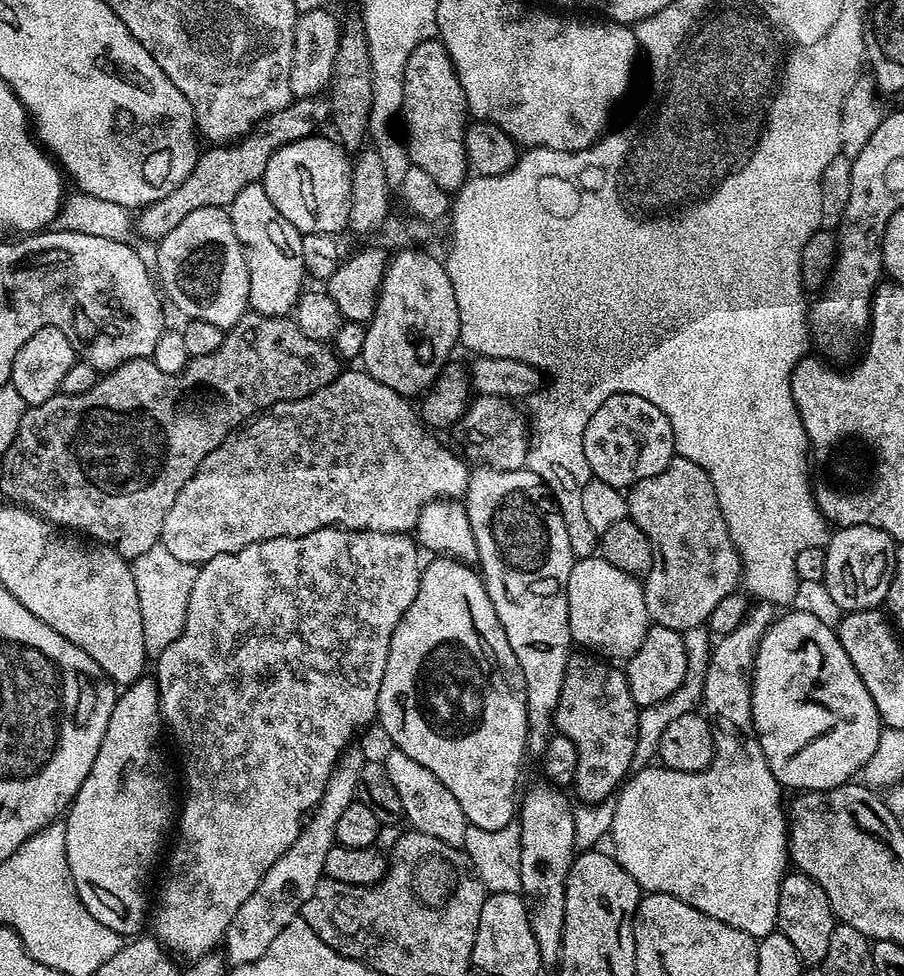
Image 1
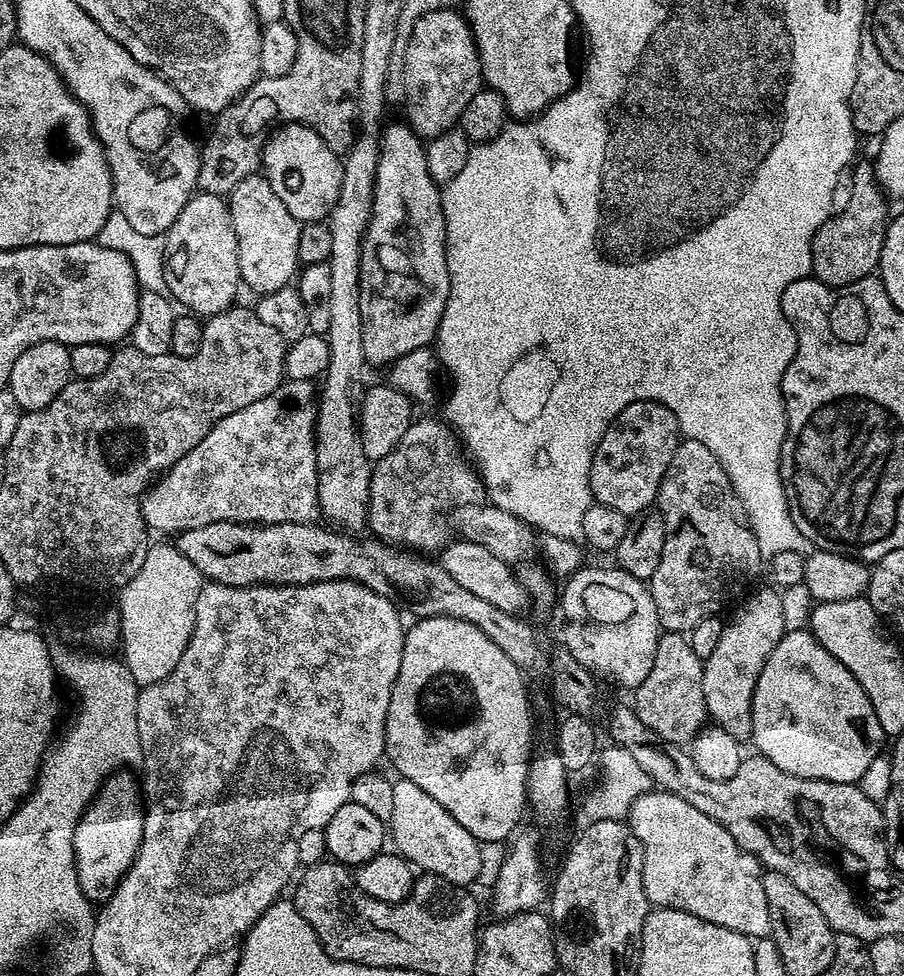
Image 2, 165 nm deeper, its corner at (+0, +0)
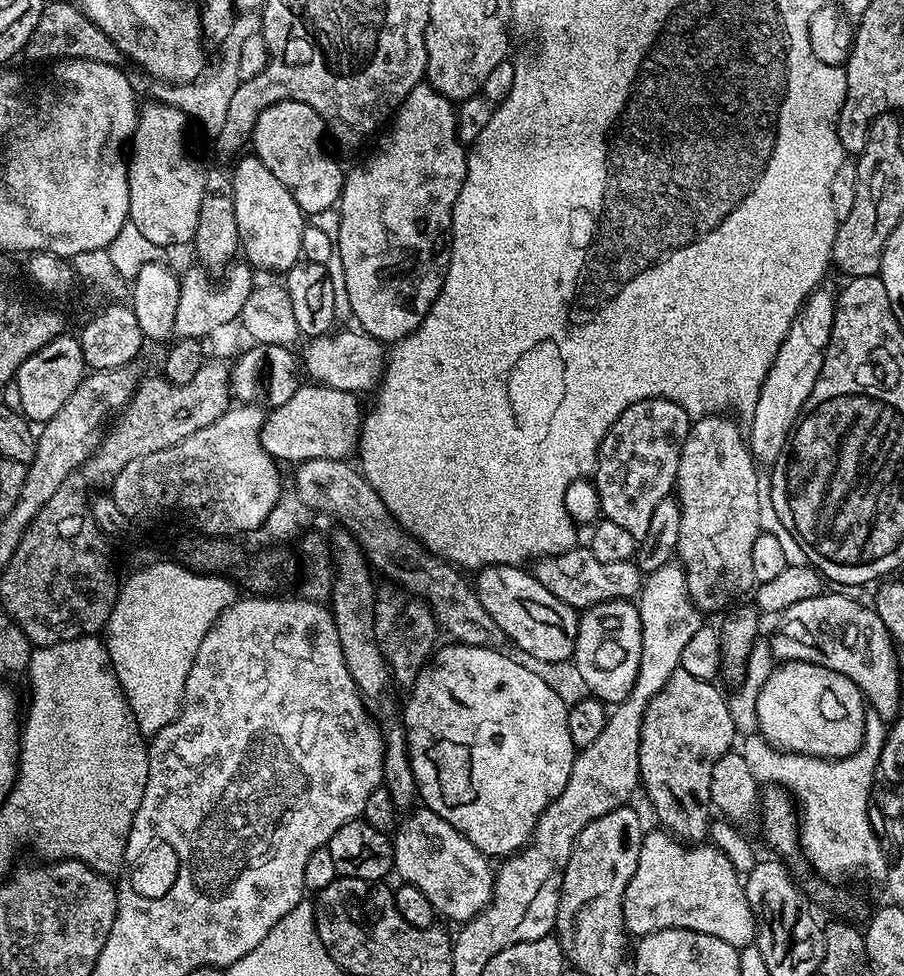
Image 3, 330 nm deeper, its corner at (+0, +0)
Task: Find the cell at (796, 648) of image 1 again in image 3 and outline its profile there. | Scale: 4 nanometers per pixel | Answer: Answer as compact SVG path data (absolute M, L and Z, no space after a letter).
M801 660L777 663L757 700L759 735L774 747L802 756L841 760L862 746L866 701L850 678Z

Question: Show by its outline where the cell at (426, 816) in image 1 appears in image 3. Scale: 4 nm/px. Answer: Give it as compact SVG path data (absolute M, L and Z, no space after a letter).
M420 806L409 811L405 816L408 817L405 820L403 817L399 821L394 833L392 863L395 875L400 875L399 879L405 884L418 886L418 890L422 890L422 894L426 894L426 898L430 898L430 902L443 919L444 916L448 920L460 920L459 922L474 919L492 900L494 868L493 865L488 865L491 864L489 857L485 856L483 852L479 852L461 832L454 830L454 826L450 826L450 822L446 822L446 818L434 814L429 808Z

